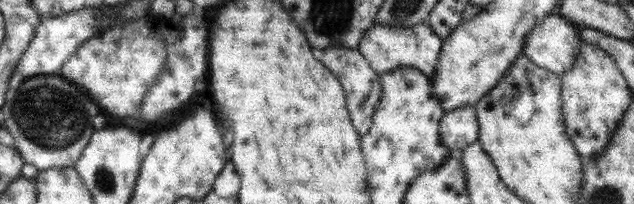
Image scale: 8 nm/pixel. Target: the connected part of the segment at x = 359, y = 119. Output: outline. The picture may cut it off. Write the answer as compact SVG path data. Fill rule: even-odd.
M333 46L333 48L323 48L323 54L319 54L323 63L343 85L346 97L346 108L348 109L350 120L354 130L363 137L369 133L372 126L372 117L377 110L381 99L381 82L379 75L369 66L359 50L343 48L343 46Z

